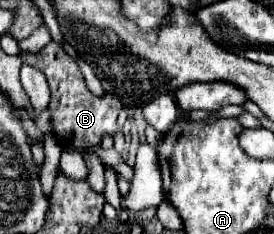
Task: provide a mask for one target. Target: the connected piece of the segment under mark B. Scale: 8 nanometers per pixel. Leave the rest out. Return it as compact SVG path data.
M52 41L38 53L20 53L20 59L22 59L22 63L32 65L38 71L42 71L48 79L50 93L52 93L50 105L48 105L50 123L52 123L52 131L64 151L88 151L88 149L100 147L106 133L116 137L116 133L118 133L116 119L122 109L120 99L116 99L112 93L104 93L100 97L90 93L76 61L64 51L62 45Z

